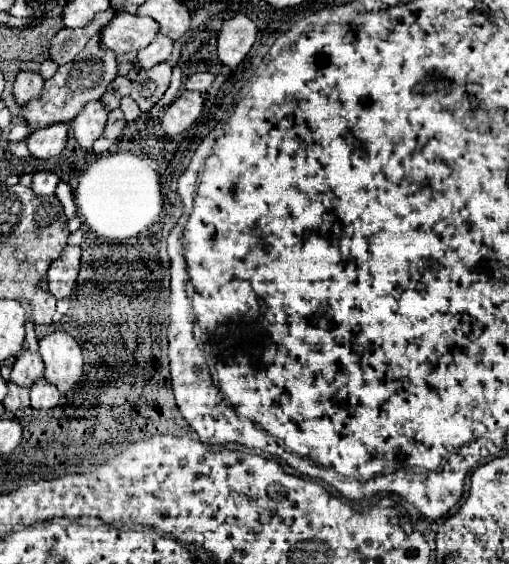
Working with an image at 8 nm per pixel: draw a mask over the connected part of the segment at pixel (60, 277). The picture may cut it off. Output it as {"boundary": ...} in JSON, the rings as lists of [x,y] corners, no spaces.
{"boundary":[[[66,246],[60,254],[58,260],[54,260],[50,264],[50,270],[46,274],[48,280],[48,290],[60,300],[70,296],[76,276],[78,276],[78,268],[81,263],[81,247]]]}

